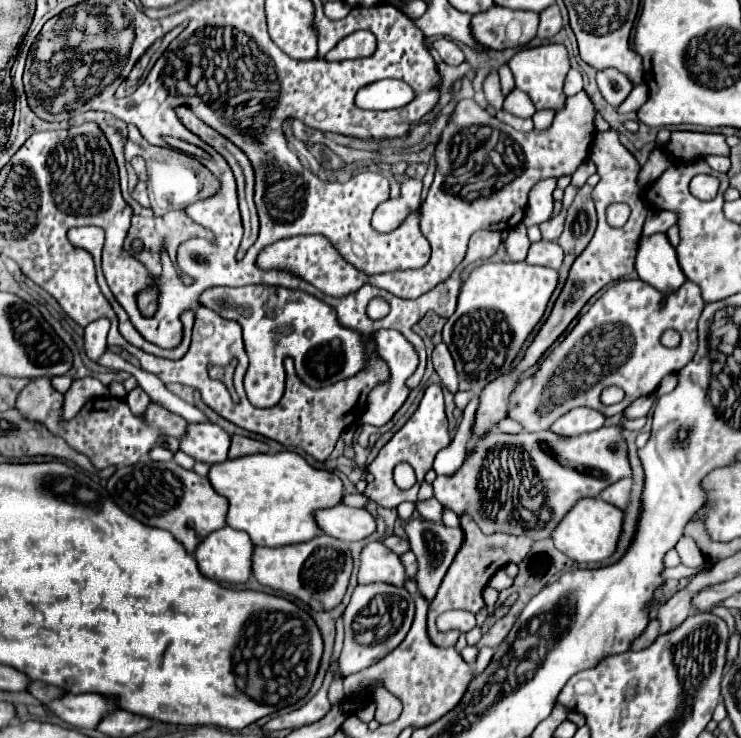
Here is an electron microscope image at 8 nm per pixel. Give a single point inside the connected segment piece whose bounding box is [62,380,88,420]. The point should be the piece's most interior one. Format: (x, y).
(73, 401)

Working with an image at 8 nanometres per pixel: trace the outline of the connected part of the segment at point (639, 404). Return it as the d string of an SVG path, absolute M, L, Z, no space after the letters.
M654 393L639 397L627 407L625 417L627 419L636 419L647 416L655 401L656 395Z

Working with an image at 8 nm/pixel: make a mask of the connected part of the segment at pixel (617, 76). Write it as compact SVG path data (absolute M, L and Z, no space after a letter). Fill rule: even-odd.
M616 68L600 70L596 74L596 82L598 82L598 88L600 88L602 96L606 98L606 102L612 104L614 108L618 108L634 88L634 82Z

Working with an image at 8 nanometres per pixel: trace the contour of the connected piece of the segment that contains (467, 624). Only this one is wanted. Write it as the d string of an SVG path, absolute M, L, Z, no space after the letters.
M466 610L446 611L437 618L436 625L440 631L456 629L460 632L468 632L476 626L476 616Z

